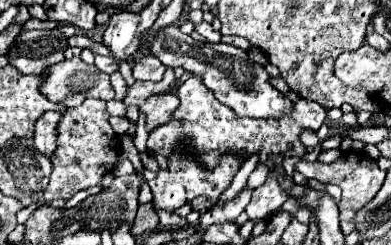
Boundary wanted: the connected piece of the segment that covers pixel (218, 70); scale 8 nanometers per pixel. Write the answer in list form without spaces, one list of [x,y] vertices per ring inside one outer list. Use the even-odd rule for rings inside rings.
[[[171,25],[171,27],[165,27],[161,31],[157,31],[157,35],[151,39],[149,43],[149,49],[151,53],[167,67],[183,67],[187,73],[195,75],[195,77],[201,77],[203,83],[215,93],[217,99],[223,101],[223,105],[227,107],[233,107],[233,111],[239,115],[239,117],[251,117],[251,119],[281,119],[285,115],[289,115],[293,111],[293,101],[277,91],[271,83],[269,83],[269,73],[265,71],[263,65],[251,65],[251,91],[247,89],[239,89],[233,79],[231,79],[231,73],[229,73],[229,63],[233,57],[239,57],[239,55],[231,55],[231,45],[225,45],[225,43],[205,43],[205,41],[195,41],[191,35],[185,35],[179,31],[179,27]]]

